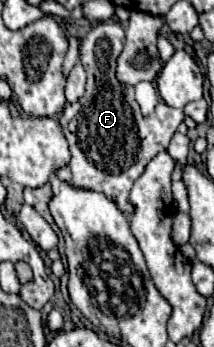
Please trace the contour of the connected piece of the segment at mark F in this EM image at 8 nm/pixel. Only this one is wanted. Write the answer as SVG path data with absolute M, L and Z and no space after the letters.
M114 20L96 22L80 40L80 64L88 74L86 94L72 106L64 108L60 126L70 144L72 184L104 192L122 212L130 214L132 206L128 204L128 192L136 176L144 172L144 164L148 164L148 160L168 148L178 124L184 120L184 112L160 102L152 116L144 118L140 114L134 100L134 88L126 88L114 76L116 58L122 52L122 46L124 28Z

